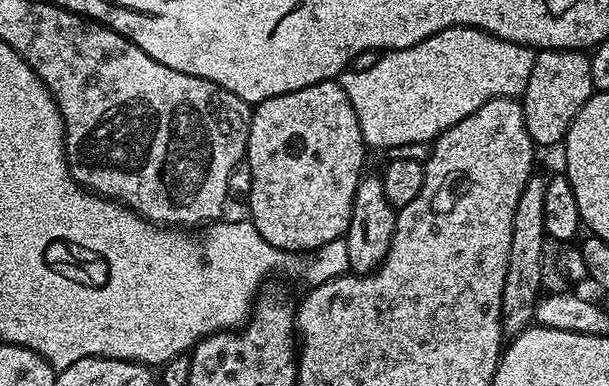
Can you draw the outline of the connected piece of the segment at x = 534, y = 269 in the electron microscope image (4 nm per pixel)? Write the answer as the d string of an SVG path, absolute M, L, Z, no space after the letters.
M533 174L528 184L522 189L522 197L518 197L518 205L514 209L514 225L510 229L510 257L506 269L506 285L502 293L504 306L504 333L511 337L519 331L525 331L534 319L536 300L542 294L540 274L544 271L544 243L546 244L546 185L548 179Z

